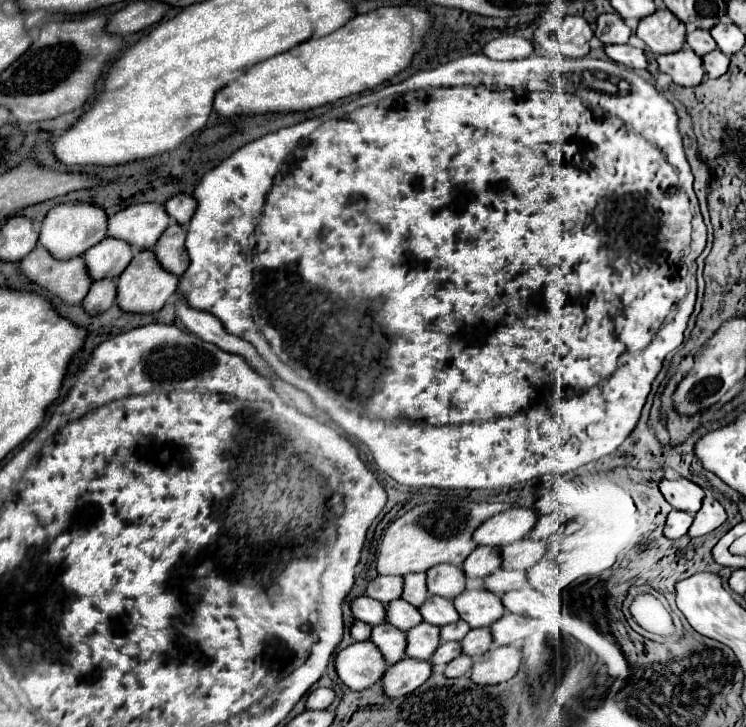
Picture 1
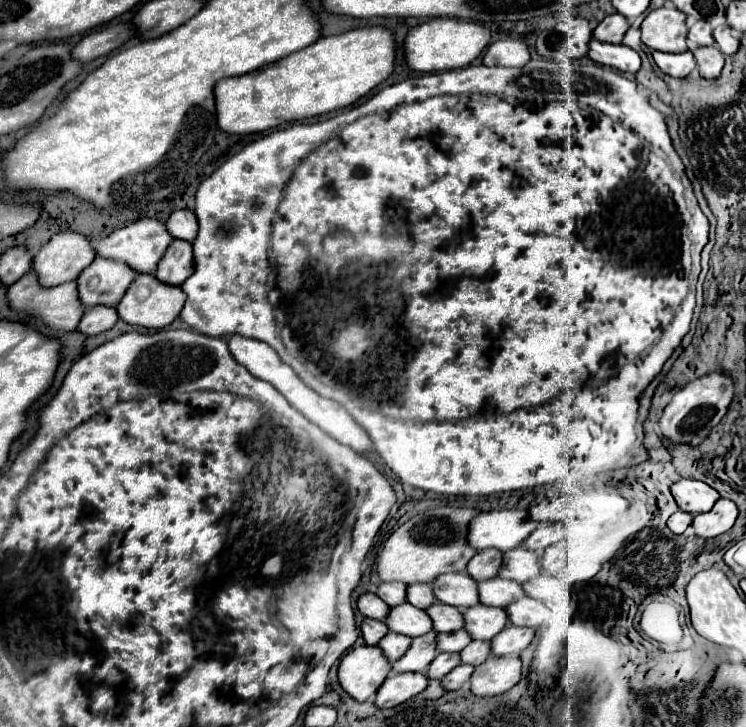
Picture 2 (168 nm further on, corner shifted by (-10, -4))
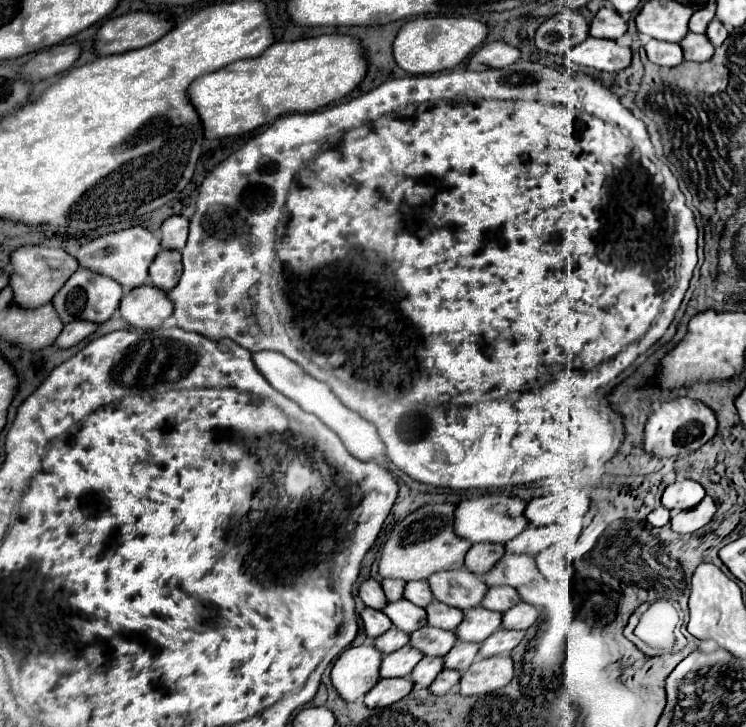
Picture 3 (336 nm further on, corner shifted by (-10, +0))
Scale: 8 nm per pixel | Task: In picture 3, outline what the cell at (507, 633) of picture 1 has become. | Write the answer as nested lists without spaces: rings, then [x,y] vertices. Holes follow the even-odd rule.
[[[496,630],[492,636],[488,636],[480,644],[478,658],[490,658],[490,656],[496,656],[496,654],[510,652],[514,646],[518,646],[518,642],[522,638],[524,638],[522,630]]]

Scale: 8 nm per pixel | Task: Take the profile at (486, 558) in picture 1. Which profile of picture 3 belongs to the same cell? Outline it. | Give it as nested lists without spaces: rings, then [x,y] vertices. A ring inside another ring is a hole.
[[[474,544],[466,554],[466,568],[478,576],[486,574],[504,554],[502,544]]]

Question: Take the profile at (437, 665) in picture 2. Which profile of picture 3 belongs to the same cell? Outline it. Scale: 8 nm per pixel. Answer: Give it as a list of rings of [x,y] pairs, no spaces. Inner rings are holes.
[[[422,658],[416,666],[414,666],[414,670],[412,670],[412,674],[410,674],[410,680],[416,684],[416,686],[430,686],[432,682],[434,682],[434,678],[436,678],[436,674],[440,674],[440,670],[442,670],[444,666],[442,666],[442,658]]]

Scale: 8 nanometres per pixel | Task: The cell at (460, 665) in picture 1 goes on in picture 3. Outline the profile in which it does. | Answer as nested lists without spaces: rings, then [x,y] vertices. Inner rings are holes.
[[[442,670],[436,680],[430,684],[430,692],[432,694],[446,694],[448,690],[452,690],[456,684],[460,682],[460,672],[456,670]]]

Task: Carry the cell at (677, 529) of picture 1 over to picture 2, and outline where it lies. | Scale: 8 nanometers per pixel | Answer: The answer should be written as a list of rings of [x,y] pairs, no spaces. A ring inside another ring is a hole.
[[[682,510],[674,512],[670,518],[668,518],[668,528],[674,532],[674,534],[684,534],[688,528],[690,528],[690,522],[692,522],[692,514],[686,514]]]

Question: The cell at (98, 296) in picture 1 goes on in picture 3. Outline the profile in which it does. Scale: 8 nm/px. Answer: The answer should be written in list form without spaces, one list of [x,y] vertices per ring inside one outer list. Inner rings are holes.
[[[70,322],[62,328],[62,332],[58,334],[58,338],[54,340],[56,348],[70,348],[74,344],[78,344],[80,340],[84,340],[88,334],[92,334],[96,330],[96,324],[92,322]]]

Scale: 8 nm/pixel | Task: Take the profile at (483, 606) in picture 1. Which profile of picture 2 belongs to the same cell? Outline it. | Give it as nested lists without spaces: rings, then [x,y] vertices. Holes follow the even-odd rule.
[[[476,604],[464,612],[464,628],[474,640],[492,640],[508,624],[508,614],[504,608],[490,608]]]

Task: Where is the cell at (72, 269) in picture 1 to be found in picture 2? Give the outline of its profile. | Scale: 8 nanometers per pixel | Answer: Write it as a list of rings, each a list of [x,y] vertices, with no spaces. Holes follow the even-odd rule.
[[[30,270],[26,276],[22,276],[18,282],[14,282],[14,286],[8,288],[8,298],[12,308],[16,310],[28,310],[38,314],[48,326],[56,328],[56,330],[74,330],[84,314],[84,304],[78,296],[78,284],[76,280],[60,284],[60,286],[52,286],[46,288],[38,282],[38,274],[34,270]]]

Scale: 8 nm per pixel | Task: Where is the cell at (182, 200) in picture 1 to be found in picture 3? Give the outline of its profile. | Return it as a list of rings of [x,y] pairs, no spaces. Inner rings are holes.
[[[170,216],[164,224],[162,224],[162,238],[160,244],[166,250],[182,250],[186,244],[186,236],[188,236],[188,220],[184,216]]]

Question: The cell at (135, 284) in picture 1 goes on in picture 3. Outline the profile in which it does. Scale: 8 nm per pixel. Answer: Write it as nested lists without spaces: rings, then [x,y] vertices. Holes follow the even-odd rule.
[[[146,284],[130,290],[122,298],[118,310],[130,326],[150,330],[150,328],[162,326],[164,320],[172,314],[174,306],[168,300],[166,292]]]

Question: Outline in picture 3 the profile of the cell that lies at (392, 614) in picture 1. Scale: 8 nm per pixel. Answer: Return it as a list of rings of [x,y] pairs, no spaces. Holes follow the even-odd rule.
[[[404,598],[398,602],[390,602],[384,608],[384,614],[394,622],[396,628],[400,628],[402,632],[408,632],[408,634],[426,626],[426,612]]]

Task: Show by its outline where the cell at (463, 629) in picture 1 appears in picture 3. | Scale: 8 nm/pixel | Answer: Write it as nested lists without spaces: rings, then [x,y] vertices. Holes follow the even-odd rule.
[[[422,626],[410,634],[410,646],[420,650],[424,656],[446,656],[456,644],[456,634],[434,626]]]

